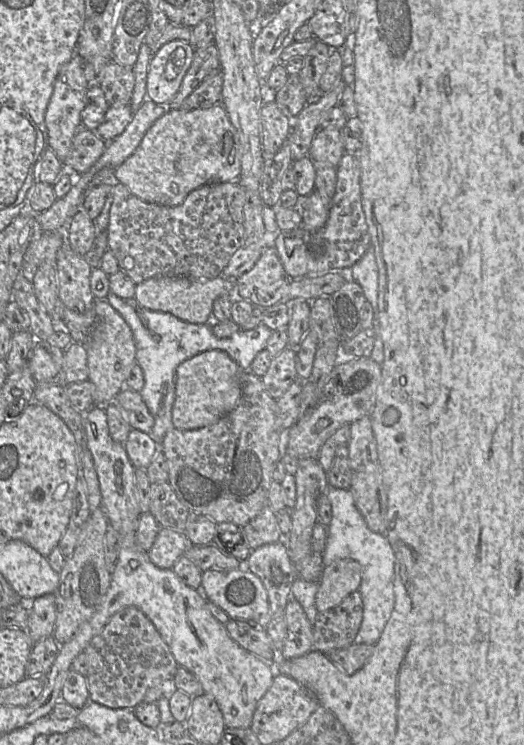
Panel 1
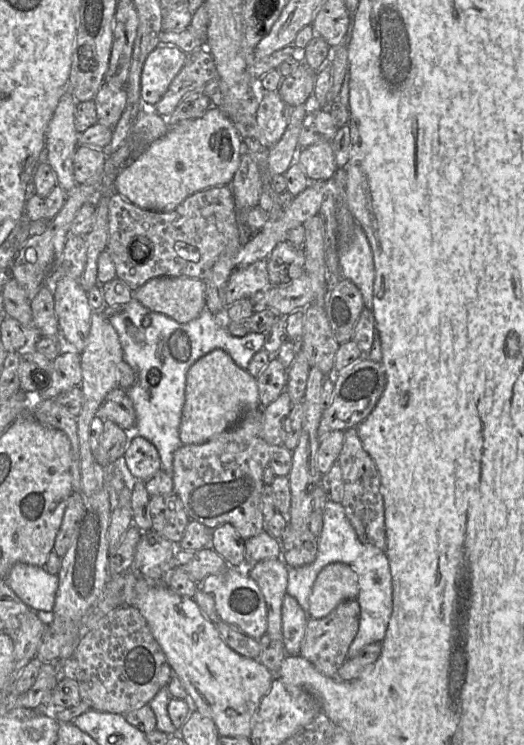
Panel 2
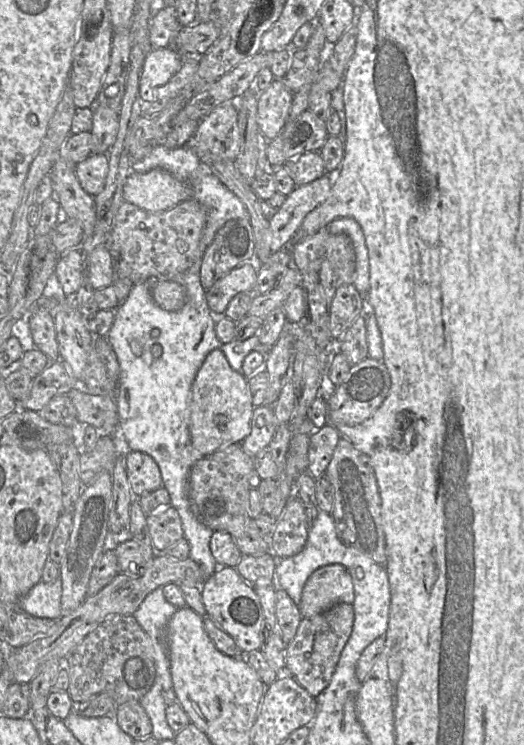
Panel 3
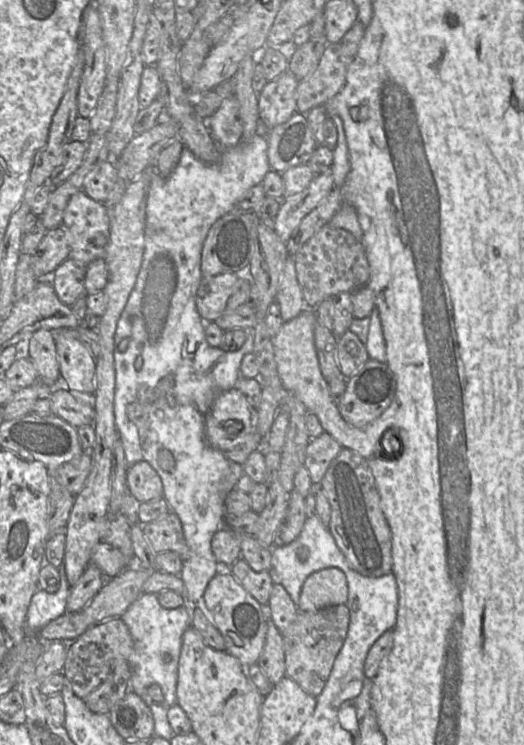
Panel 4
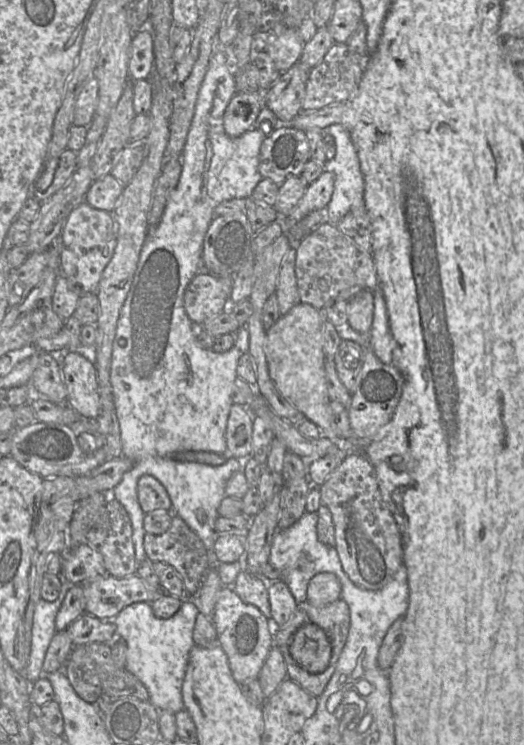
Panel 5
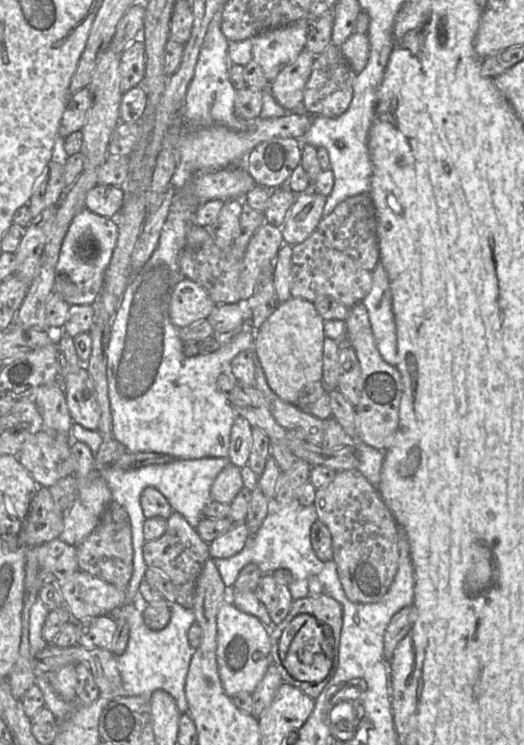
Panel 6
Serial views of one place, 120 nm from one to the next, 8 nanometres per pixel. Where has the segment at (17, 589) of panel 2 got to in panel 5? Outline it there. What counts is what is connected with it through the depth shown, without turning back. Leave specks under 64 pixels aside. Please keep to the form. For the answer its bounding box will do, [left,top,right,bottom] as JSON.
[25,573,74,682]

